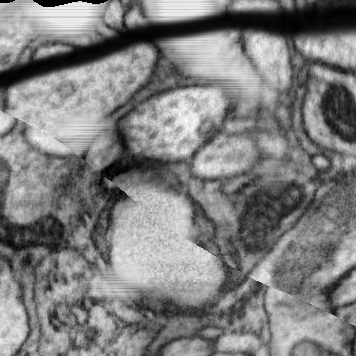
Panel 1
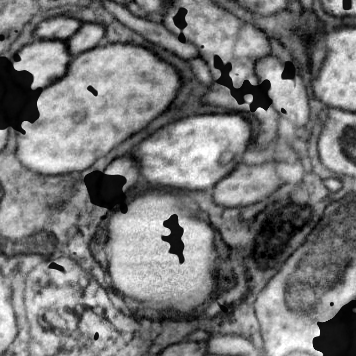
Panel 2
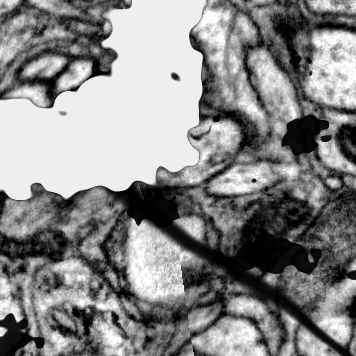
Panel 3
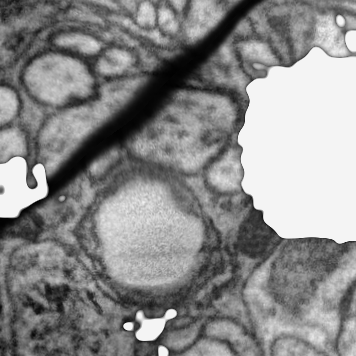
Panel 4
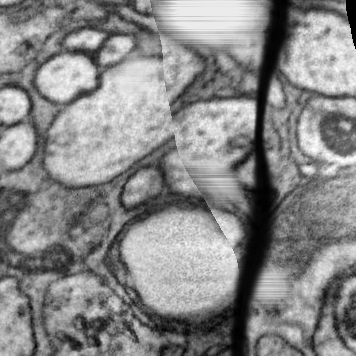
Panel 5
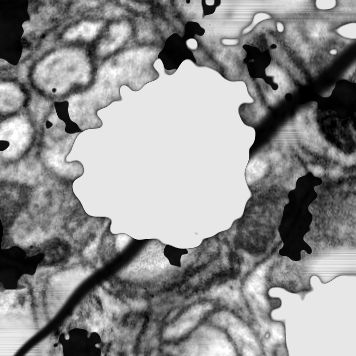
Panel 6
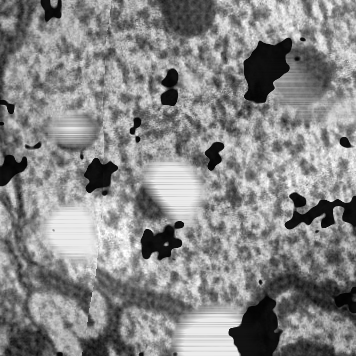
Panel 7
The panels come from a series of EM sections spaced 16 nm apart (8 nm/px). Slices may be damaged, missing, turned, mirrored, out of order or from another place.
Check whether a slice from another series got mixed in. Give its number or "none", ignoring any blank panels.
7

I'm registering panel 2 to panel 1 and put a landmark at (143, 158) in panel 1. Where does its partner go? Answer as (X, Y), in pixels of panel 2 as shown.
(159, 185)

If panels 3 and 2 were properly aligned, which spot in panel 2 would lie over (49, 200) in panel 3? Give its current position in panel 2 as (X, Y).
(43, 202)

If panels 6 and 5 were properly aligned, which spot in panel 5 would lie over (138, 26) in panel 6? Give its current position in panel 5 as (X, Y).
(145, 40)

